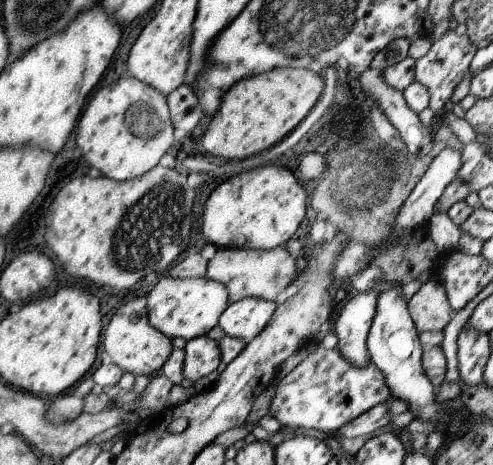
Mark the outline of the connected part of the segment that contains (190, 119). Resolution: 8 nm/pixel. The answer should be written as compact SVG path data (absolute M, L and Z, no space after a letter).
M186 83L174 89L166 99L173 123L174 141L180 141L183 137L188 137L188 133L200 123L203 117L202 107L193 89Z

